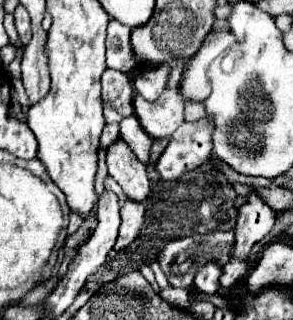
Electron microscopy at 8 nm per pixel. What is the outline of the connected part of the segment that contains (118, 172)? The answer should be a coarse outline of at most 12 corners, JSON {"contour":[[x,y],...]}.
{"contour":[[122,139],[108,147],[108,175],[130,201],[148,197],[146,169]]}

